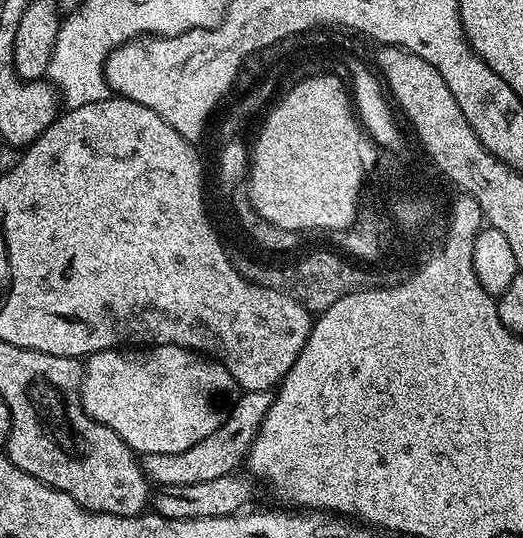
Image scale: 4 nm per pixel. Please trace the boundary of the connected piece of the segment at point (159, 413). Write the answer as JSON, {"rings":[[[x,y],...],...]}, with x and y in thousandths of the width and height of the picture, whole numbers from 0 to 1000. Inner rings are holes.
{"rings":[[[337,639],[260,643],[250,651],[205,647],[199,654],[178,654],[174,662],[159,671],[159,678],[161,701],[153,719],[153,745],[164,762],[164,770],[172,770],[176,781],[195,784],[195,792],[210,792],[210,799],[218,799],[218,807],[226,807],[226,814],[233,814],[233,822],[241,822],[250,829],[254,840],[275,848],[287,844],[348,844],[348,836],[363,836],[363,829],[386,822],[386,814],[394,814],[394,807],[409,807],[409,799],[417,799],[417,792],[424,792],[424,784],[436,775],[447,749],[447,738],[455,729],[447,703],[423,677],[415,677],[411,669],[396,660],[371,654],[363,647],[344,647]]]}

